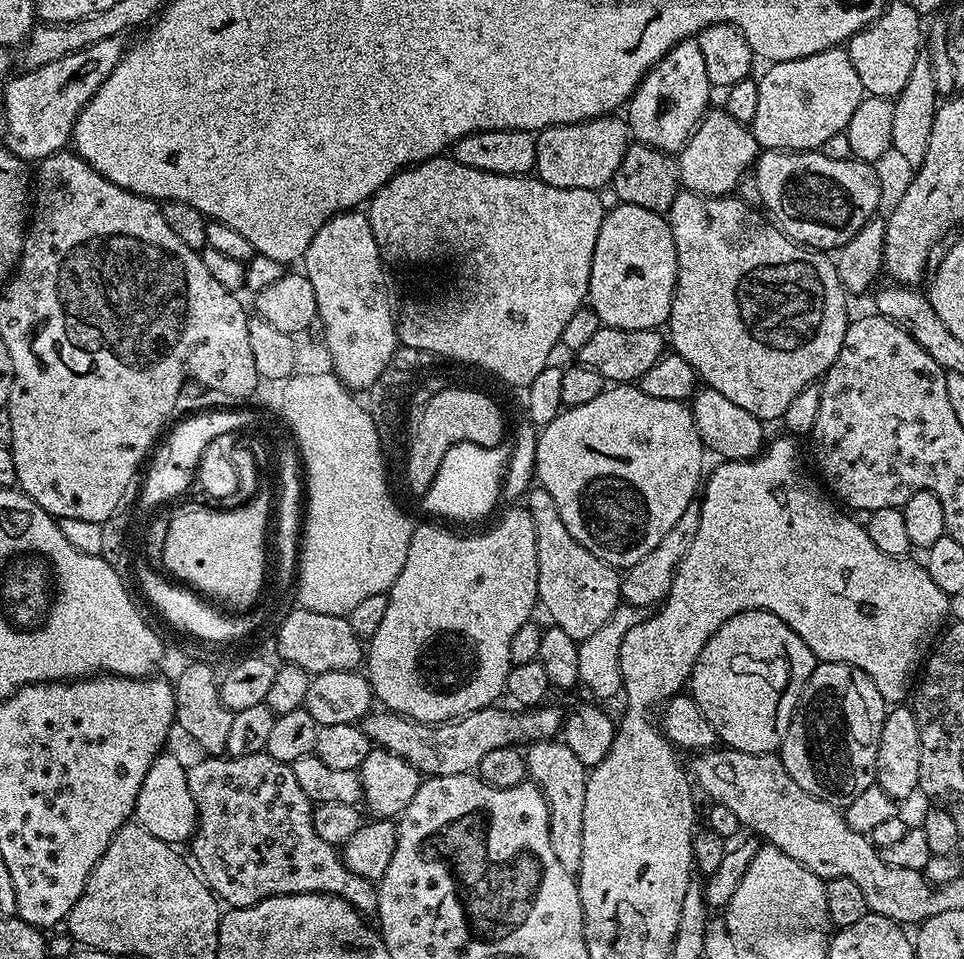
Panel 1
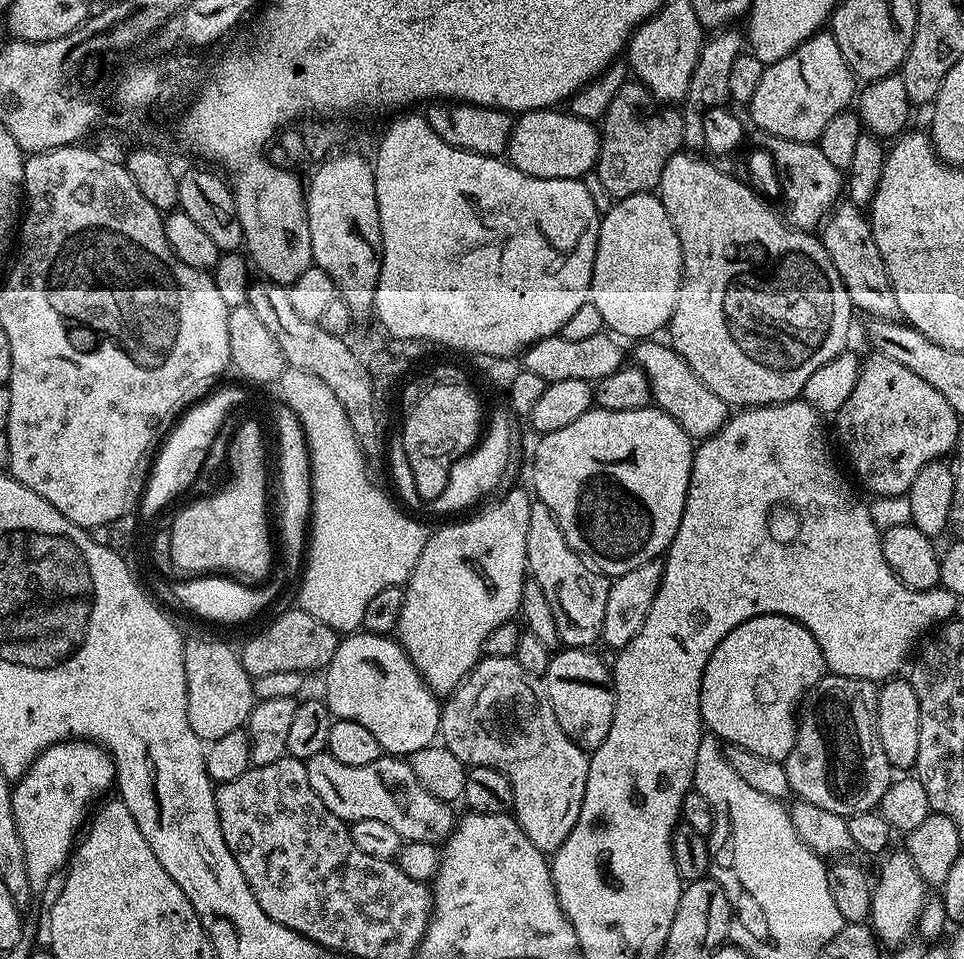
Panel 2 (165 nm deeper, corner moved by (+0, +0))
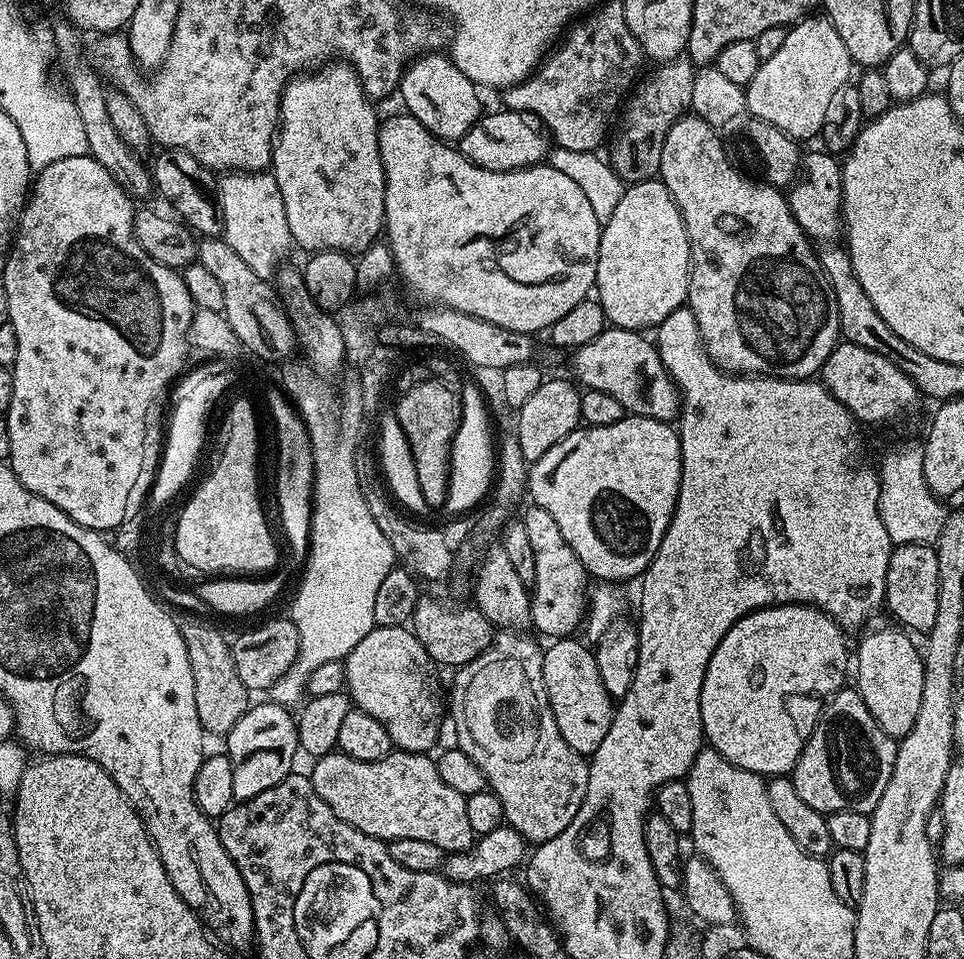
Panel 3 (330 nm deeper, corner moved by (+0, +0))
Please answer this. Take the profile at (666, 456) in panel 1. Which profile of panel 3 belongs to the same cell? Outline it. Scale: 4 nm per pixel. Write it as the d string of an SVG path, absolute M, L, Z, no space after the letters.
M624 415L618 422L610 422L610 426L594 426L589 428L581 426L575 428L558 446L550 446L542 458L531 461L528 470L527 495L532 495L531 503L535 507L547 510L554 518L554 523L561 528L562 538L570 542L570 550L578 554L582 566L588 571L589 577L600 582L625 582L631 576L639 577L650 566L655 558L658 546L666 534L666 530L672 521L672 515L676 513L676 499L680 493L680 471L682 470L682 458L680 457L680 433L671 423L655 420L649 416Z

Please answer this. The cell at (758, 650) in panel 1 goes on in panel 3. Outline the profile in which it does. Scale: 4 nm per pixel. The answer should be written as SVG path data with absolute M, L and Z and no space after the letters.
M773 604L746 614L718 642L718 650L706 666L706 678L702 682L700 705L705 741L722 758L742 770L750 770L765 778L788 776L798 762L802 747L802 735L796 729L788 708L784 705L787 696L799 692L817 692L827 698L845 687L850 676L850 644L845 629L832 616L810 604Z

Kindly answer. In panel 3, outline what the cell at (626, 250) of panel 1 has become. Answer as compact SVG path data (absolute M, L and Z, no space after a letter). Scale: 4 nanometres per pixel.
M653 178L651 180L639 180L636 184L628 184L624 189L622 198L618 198L618 207L614 210L614 214L610 214L608 220L603 221L600 230L600 249L598 250L598 270L596 271L596 283L594 285L595 295L600 301L602 310L604 311L604 319L611 327L625 328L631 332L643 333L644 328L655 330L659 328L660 323L666 318L670 318L670 314L674 314L674 310L685 307L688 299L688 274L690 271L690 261L692 259L692 251L690 250L690 242L686 234L686 226L682 222L682 214L678 210L678 206L674 202L674 198L670 194L670 190L666 190L663 180Z

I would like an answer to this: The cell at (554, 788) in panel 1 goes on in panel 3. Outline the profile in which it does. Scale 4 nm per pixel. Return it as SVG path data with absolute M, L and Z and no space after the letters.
M500 630L495 633L492 645L481 656L474 658L463 668L455 669L452 680L452 728L456 731L455 747L462 749L466 755L482 770L487 787L495 793L503 803L504 819L509 827L512 827L530 844L544 843L550 838L557 837L574 820L574 815L581 808L585 800L586 786L588 785L588 760L580 753L566 746L566 738L558 730L558 722L554 722L554 710L550 710L550 702L546 694L546 682L542 678L542 658L544 648L536 645L530 637L524 636L520 630Z

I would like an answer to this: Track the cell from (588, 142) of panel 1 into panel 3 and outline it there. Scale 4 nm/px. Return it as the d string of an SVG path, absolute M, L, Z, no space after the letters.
M499 111L492 112L489 116L488 113L481 115L480 120L474 122L474 126L470 126L470 130L466 130L466 134L462 134L462 138L458 142L458 151L471 164L477 164L486 170L495 172L512 172L515 168L533 168L535 164L545 163L550 151L550 137L547 131L533 117L525 113Z

